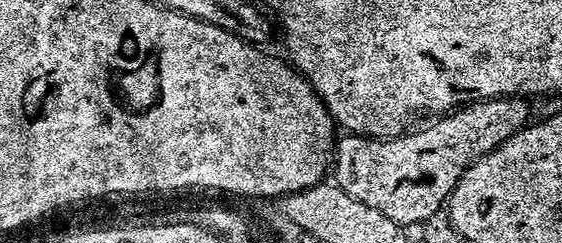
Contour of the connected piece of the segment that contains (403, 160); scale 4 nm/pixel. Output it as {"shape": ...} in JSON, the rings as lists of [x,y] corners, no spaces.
{"shape":[[[500,96],[494,100],[474,100],[448,114],[442,115],[433,124],[433,128],[425,128],[422,132],[416,130],[410,131],[408,134],[392,137],[388,140],[378,140],[376,136],[355,136],[352,134],[345,134],[336,141],[335,144],[335,159],[331,164],[331,176],[335,184],[342,188],[343,191],[355,198],[358,202],[363,202],[366,206],[371,206],[372,209],[382,211],[383,214],[391,218],[391,220],[402,226],[410,226],[409,224],[421,224],[432,221],[437,211],[446,207],[450,194],[453,192],[453,187],[457,185],[457,179],[460,178],[462,172],[466,168],[470,168],[479,158],[483,158],[487,154],[491,154],[491,150],[495,150],[503,142],[507,142],[507,138],[515,135],[519,129],[526,127],[530,123],[529,117],[529,104],[530,101],[523,96]]]}

